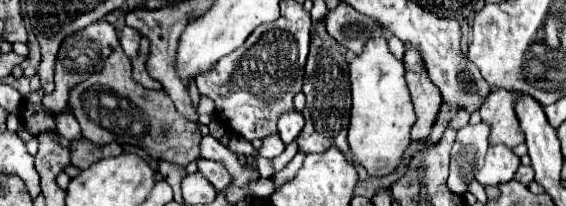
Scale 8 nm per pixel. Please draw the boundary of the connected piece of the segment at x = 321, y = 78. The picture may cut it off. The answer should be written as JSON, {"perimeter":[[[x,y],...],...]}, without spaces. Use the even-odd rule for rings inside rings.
{"perimeter":[[[325,20],[313,22],[311,26],[311,48],[305,66],[303,94],[307,96],[307,106],[303,110],[305,128],[301,130],[297,142],[299,152],[321,152],[327,146],[339,146],[339,150],[349,152],[347,128],[351,110],[351,86],[349,86],[349,64],[345,60],[347,48],[341,46],[325,28]]]}

